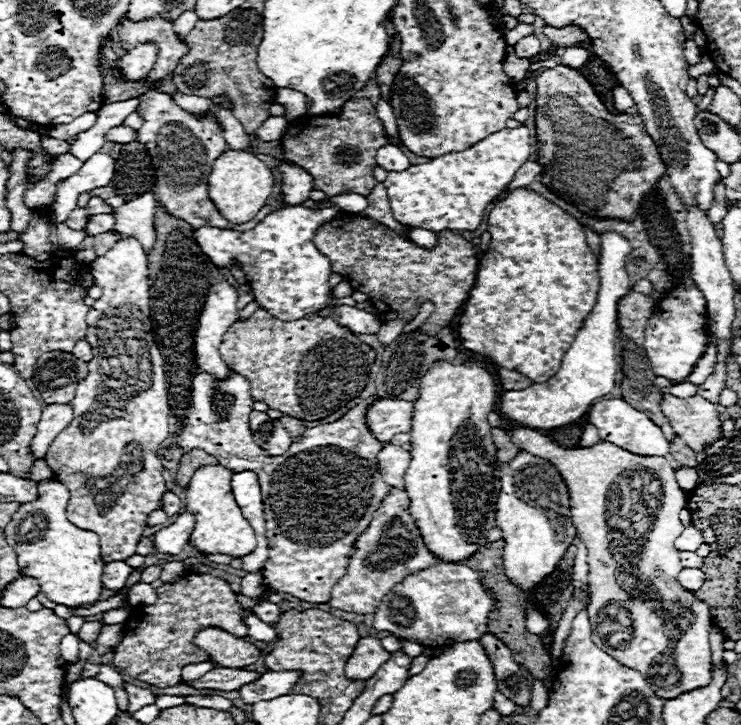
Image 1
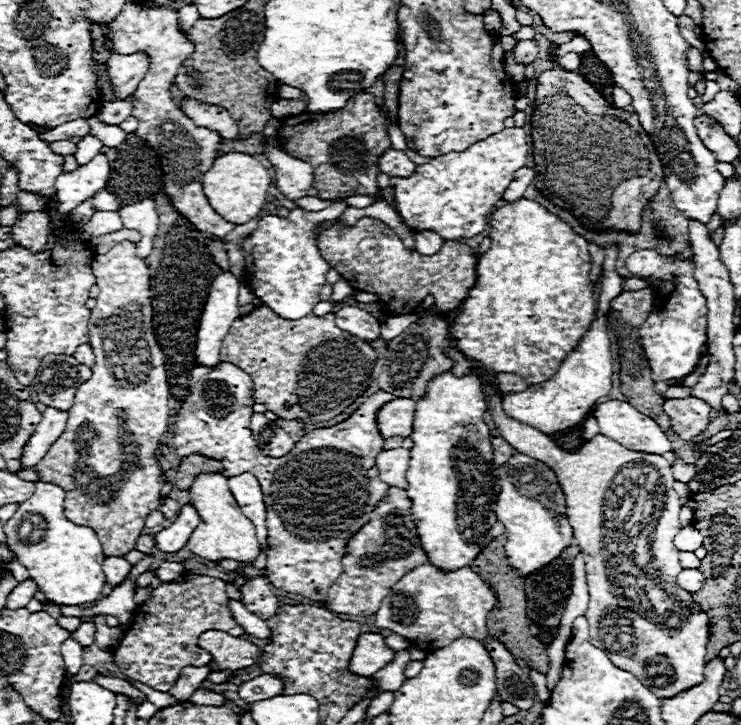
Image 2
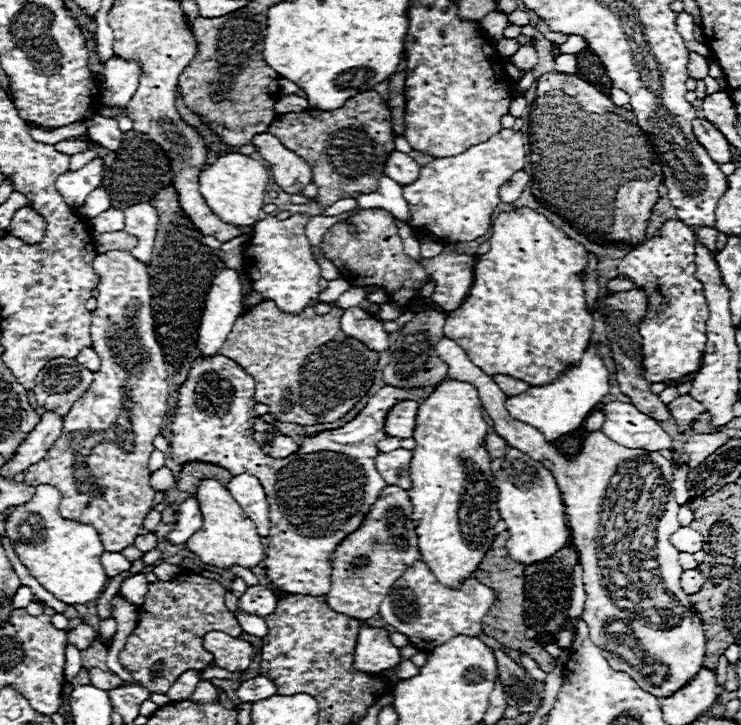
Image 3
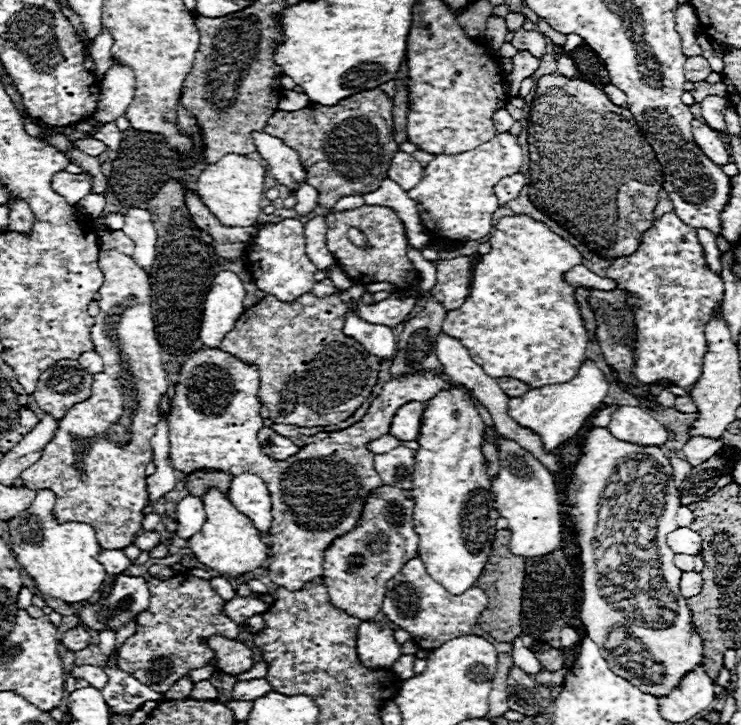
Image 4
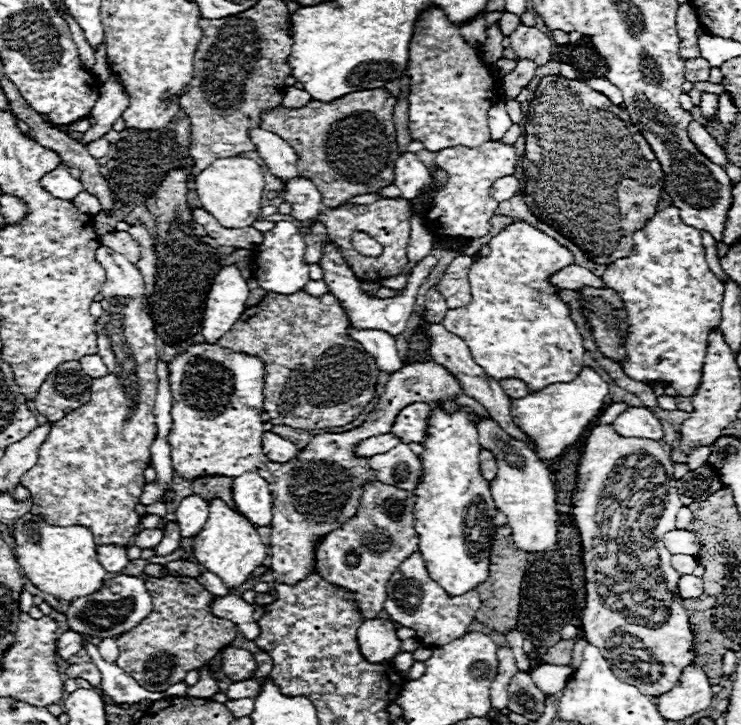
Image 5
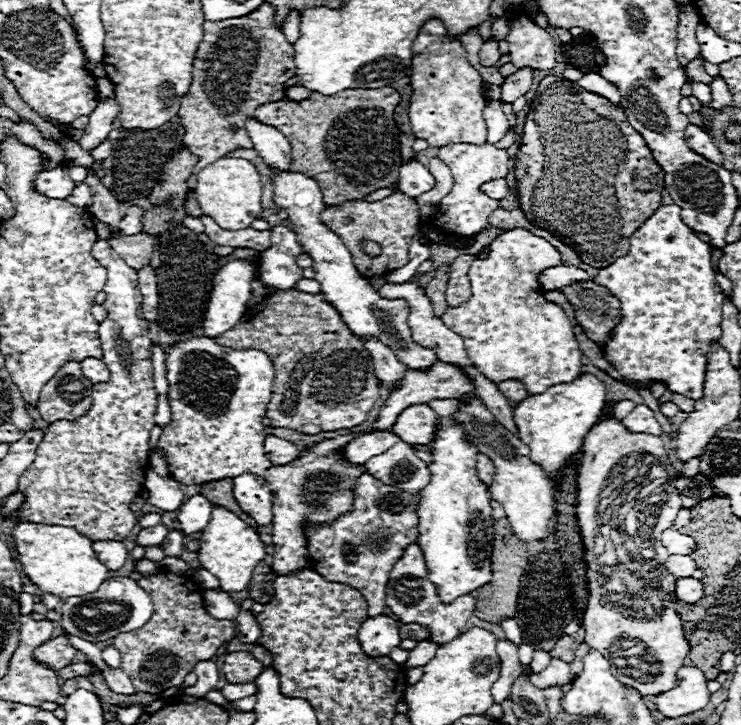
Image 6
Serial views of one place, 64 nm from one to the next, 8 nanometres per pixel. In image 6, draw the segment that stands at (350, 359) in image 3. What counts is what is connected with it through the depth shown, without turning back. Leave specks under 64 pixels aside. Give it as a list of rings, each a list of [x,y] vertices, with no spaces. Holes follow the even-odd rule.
[[[276,292],[266,296],[260,304],[248,308],[240,318],[240,324],[228,332],[214,338],[216,344],[228,346],[234,350],[260,348],[272,356],[276,378],[270,404],[266,406],[266,416],[276,428],[292,428],[302,434],[320,434],[332,430],[346,430],[358,424],[364,424],[372,406],[380,400],[380,386],[374,376],[374,362],[370,352],[364,348],[364,342],[358,340],[342,322],[340,314],[324,302],[322,294],[308,292]]]

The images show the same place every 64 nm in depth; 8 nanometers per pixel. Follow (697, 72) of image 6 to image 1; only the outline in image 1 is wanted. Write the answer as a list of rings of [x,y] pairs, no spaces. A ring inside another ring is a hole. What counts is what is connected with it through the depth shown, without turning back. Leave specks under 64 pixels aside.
[[[686,40],[686,44],[684,44],[684,46],[686,46],[686,48],[684,48],[684,56],[686,56],[686,62],[688,62],[690,66],[698,64],[698,62],[700,62],[700,58],[702,58],[698,44],[696,44],[694,40]]]

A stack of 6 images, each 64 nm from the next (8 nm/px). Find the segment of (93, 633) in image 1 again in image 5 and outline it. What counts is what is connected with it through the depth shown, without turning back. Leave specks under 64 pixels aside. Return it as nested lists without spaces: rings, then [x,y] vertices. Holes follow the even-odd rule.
[[[64,632],[56,640],[56,658],[62,662],[68,662],[82,646],[80,646],[82,636],[76,636],[76,632]]]

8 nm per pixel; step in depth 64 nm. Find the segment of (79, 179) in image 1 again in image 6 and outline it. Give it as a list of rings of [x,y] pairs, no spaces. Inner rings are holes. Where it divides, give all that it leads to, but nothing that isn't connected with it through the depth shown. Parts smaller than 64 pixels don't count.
[[[66,166],[54,168],[50,172],[40,172],[34,178],[34,190],[44,196],[50,196],[50,198],[66,198],[66,196],[70,196],[74,186],[76,184],[70,180]]]

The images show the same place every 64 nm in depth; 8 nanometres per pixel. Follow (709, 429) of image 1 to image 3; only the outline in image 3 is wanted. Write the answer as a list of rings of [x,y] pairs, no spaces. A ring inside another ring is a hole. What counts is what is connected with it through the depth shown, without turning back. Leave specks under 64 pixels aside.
[[[684,394],[684,396],[678,396],[674,402],[670,402],[668,404],[668,410],[676,418],[678,426],[688,426],[694,420],[696,414],[702,414],[704,412],[704,406],[698,404],[688,394]]]

